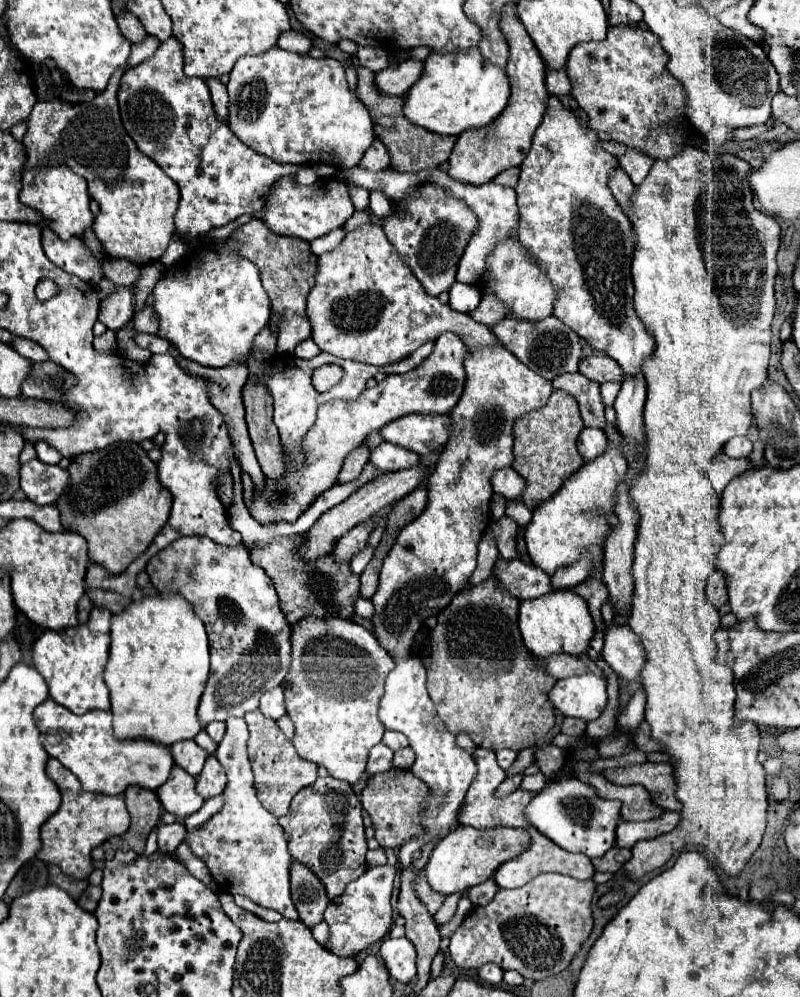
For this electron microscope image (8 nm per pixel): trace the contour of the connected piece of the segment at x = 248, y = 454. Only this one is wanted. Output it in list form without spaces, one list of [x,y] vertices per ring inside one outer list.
[[[179,358],[177,360],[179,366],[189,372],[191,376],[199,376],[203,380],[207,380],[207,386],[211,388],[209,390],[209,398],[211,398],[211,404],[223,414],[225,418],[225,424],[227,424],[227,430],[229,430],[229,436],[233,440],[233,448],[235,448],[235,456],[239,460],[239,466],[243,468],[243,472],[247,472],[251,478],[253,478],[255,492],[261,492],[265,486],[265,476],[261,468],[259,468],[259,462],[255,458],[255,452],[253,452],[253,446],[251,446],[251,440],[249,440],[249,434],[247,434],[247,424],[245,424],[245,410],[243,410],[243,402],[241,402],[241,390],[245,386],[245,380],[249,376],[249,370],[245,364],[231,364],[227,368],[219,368],[219,370],[213,370],[213,368],[205,368],[197,362],[191,362],[191,360],[185,360],[185,358]]]

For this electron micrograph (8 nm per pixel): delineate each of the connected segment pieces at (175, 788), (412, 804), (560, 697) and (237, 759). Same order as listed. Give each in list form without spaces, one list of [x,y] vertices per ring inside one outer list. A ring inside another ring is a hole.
[[[173,766],[169,780],[155,790],[161,806],[175,814],[179,822],[195,814],[203,806],[203,798],[195,790],[195,778],[191,778],[179,766]]]
[[[391,768],[389,772],[377,774],[369,778],[367,786],[361,792],[361,804],[369,812],[375,838],[381,848],[399,848],[411,834],[415,834],[415,826],[419,826],[419,802],[423,802],[423,794],[427,794],[427,786],[419,782],[409,770]]]
[[[585,672],[557,680],[549,692],[549,700],[565,716],[575,716],[591,722],[603,712],[607,704],[605,688],[607,682],[601,676],[595,672]]]
[[[227,718],[227,732],[225,738],[219,742],[217,750],[215,750],[215,758],[221,762],[221,766],[227,772],[227,786],[225,786],[225,798],[227,798],[227,806],[223,806],[223,810],[219,814],[215,814],[211,820],[207,820],[199,830],[191,832],[187,842],[191,846],[191,850],[209,866],[215,882],[219,884],[221,892],[229,892],[229,894],[241,894],[247,896],[249,900],[253,900],[255,904],[263,906],[263,908],[271,908],[277,910],[283,918],[290,920],[298,920],[299,915],[291,894],[289,894],[289,866],[291,866],[291,856],[287,852],[287,842],[285,842],[285,834],[281,824],[277,822],[277,816],[273,816],[271,812],[267,812],[255,796],[255,788],[253,788],[253,772],[251,772],[251,764],[247,758],[247,724],[243,718]]]

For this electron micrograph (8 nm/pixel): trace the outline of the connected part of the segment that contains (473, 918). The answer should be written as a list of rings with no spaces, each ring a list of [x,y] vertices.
[[[539,874],[537,878],[529,880],[521,888],[513,890],[499,890],[495,898],[487,906],[473,908],[471,914],[463,920],[459,930],[451,936],[449,944],[449,954],[451,960],[457,964],[461,970],[477,970],[487,962],[493,962],[501,966],[505,972],[515,970],[523,978],[529,980],[543,980],[551,974],[557,974],[565,970],[571,962],[571,958],[579,952],[581,944],[587,940],[591,928],[593,928],[593,916],[591,916],[591,896],[595,892],[595,882],[593,880],[575,880],[571,876],[563,874]]]

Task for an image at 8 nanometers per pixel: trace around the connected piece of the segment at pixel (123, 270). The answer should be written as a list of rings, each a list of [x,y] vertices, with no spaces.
[[[103,260],[103,272],[105,278],[109,278],[113,284],[119,286],[133,286],[139,278],[139,266],[133,266],[133,262],[127,260]]]

